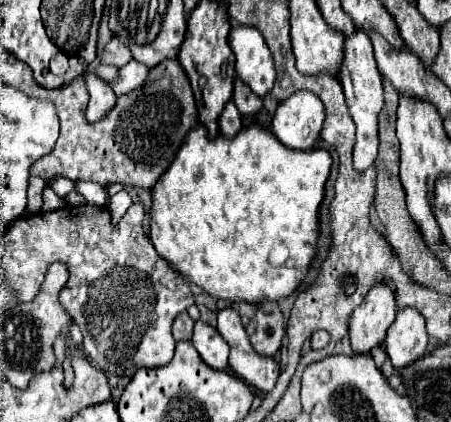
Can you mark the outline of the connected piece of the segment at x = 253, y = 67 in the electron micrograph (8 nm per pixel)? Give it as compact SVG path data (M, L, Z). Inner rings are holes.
M233 26L229 34L229 44L235 54L235 72L237 76L249 84L249 88L257 96L265 96L271 92L275 84L275 62L273 54L261 36L259 30L253 26Z

